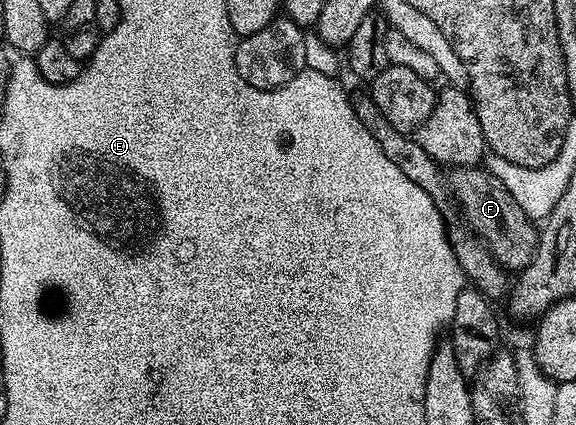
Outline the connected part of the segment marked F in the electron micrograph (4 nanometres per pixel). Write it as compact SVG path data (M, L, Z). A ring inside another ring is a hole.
M468 166L466 168L453 168L446 177L447 189L454 205L460 208L463 224L483 242L485 248L492 253L493 257L508 271L525 269L534 259L536 254L536 242L538 240L538 225L533 218L529 217L528 211L518 207L516 195L513 190L502 183L493 175L491 170L483 166Z

